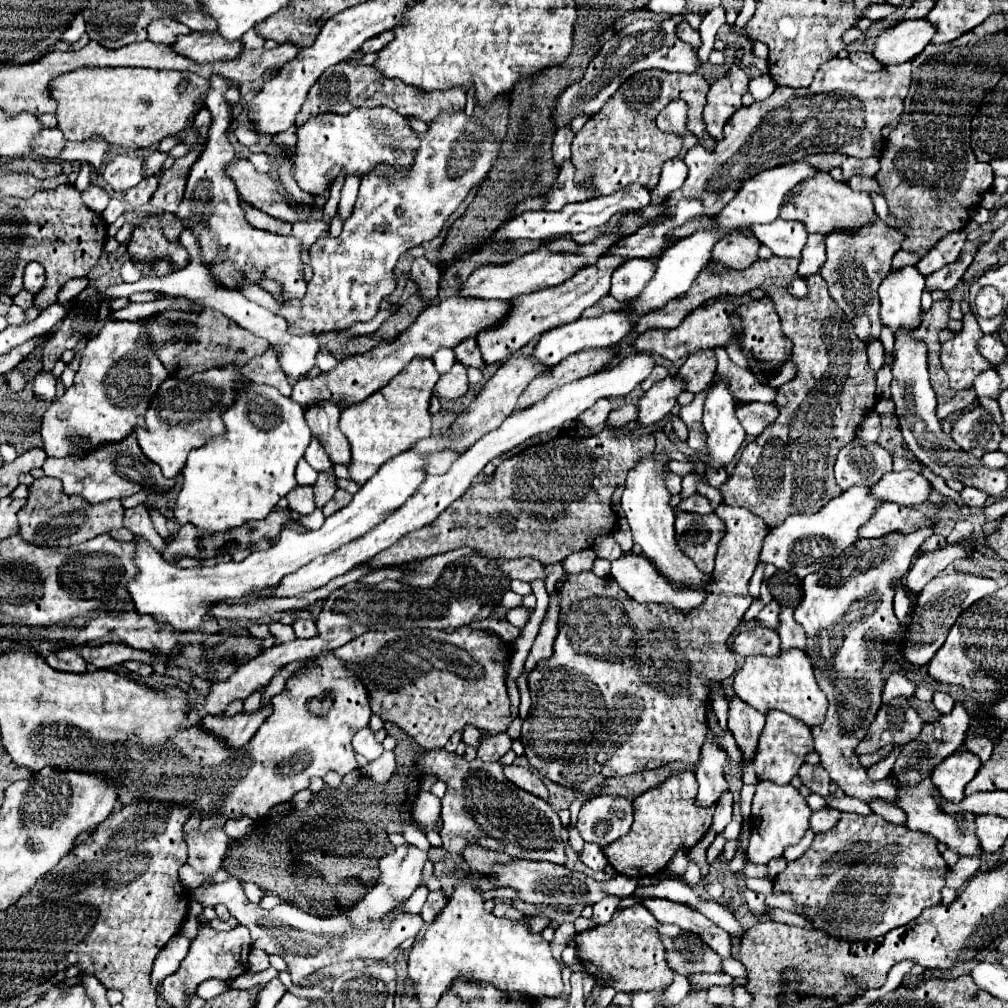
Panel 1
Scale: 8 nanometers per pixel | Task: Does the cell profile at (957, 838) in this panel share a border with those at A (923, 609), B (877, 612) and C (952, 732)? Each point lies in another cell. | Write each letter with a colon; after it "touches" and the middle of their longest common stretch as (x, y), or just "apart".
A: apart
B: touches (893, 787)
C: touches (908, 782)

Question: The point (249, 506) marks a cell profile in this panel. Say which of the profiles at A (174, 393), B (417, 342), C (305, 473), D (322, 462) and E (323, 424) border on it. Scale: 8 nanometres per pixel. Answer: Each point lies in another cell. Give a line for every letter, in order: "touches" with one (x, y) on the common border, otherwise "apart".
A: touches (228, 407)
B: touches (297, 402)
C: touches (295, 470)
D: touches (307, 446)
E: touches (306, 423)

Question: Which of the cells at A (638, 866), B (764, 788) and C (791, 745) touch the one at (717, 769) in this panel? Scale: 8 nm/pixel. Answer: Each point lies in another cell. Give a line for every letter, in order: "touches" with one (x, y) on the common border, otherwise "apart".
A: touches (697, 792)
B: apart
C: apart

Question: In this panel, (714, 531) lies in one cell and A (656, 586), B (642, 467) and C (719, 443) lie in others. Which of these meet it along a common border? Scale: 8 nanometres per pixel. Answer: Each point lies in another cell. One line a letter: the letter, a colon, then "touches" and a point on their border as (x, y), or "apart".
A: apart
B: touches (684, 551)
C: apart

